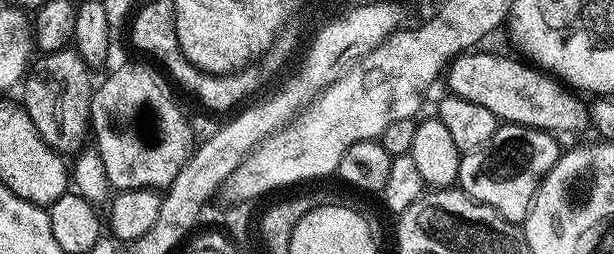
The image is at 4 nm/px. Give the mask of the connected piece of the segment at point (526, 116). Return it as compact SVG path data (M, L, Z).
M466 51L449 62L448 92L452 96L471 99L471 103L487 107L487 111L494 113L502 122L544 129L546 133L554 135L581 133L585 128L590 128L590 108L576 97L578 94L568 84L532 64L524 65L513 57L481 52Z

